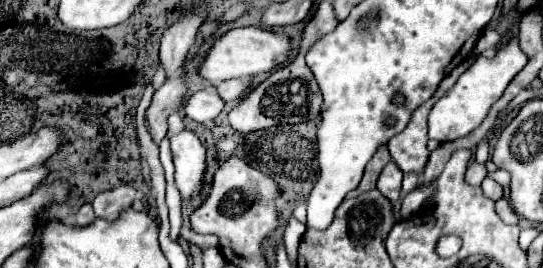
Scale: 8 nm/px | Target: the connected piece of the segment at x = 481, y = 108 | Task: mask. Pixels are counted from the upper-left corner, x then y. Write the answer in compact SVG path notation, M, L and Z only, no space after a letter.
M509 40L503 48L497 50L497 56L493 60L477 60L469 70L461 74L457 84L443 96L429 112L429 138L437 142L449 142L455 138L461 138L475 130L485 116L489 114L491 106L503 96L507 84L515 78L515 74L521 72L521 68L527 64L527 56L519 48L517 40Z

